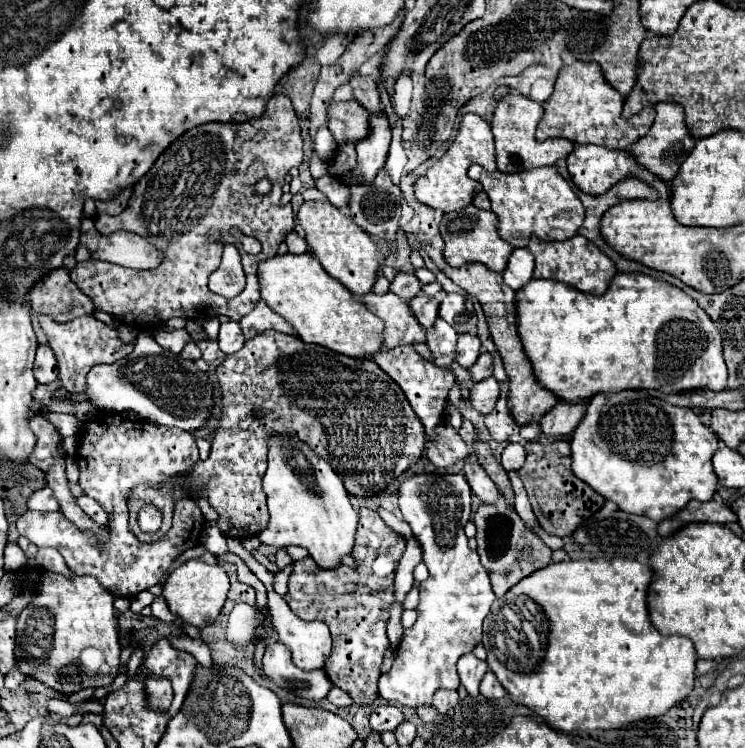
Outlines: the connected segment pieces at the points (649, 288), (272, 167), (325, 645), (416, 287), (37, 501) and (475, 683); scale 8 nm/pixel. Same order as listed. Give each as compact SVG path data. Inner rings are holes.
M618 273L604 295L586 295L566 283L550 279L532 279L516 291L518 333L524 351L532 361L534 375L542 387L564 401L578 403L596 393L618 393L624 389L658 389L662 393L680 393L688 389L722 391L728 371L722 357L722 339L718 329L682 289L650 275Z
M272 95L266 103L264 115L254 117L246 123L206 123L188 129L184 135L178 137L152 165L152 169L134 185L134 193L128 201L128 207L112 217L112 215L98 215L96 217L96 229L100 235L112 235L116 231L132 231L136 235L142 235L150 243L162 251L162 263L154 269L140 271L140 269L126 269L116 263L106 263L98 259L88 259L82 263L76 263L76 267L70 271L72 281L94 301L94 305L100 311L110 313L112 317L120 319L122 323L130 325L134 331L156 331L172 317L186 317L186 319L206 319L216 315L226 315L232 321L240 321L248 311L254 309L254 305L260 299L260 287L258 287L258 263L270 257L276 257L278 245L284 241L284 237L294 229L294 211L292 205L280 205L282 197L282 185L286 175L292 167L300 167L302 163L302 137L300 137L300 125L298 117L292 109L292 103L286 95ZM268 177L272 181L272 193L268 197L256 197L254 185L258 179ZM238 227L244 235L252 235L262 243L260 255L250 255L244 251L242 243L234 239L228 229ZM210 229L220 231L220 239L210 239ZM226 243L232 243L242 257L242 267L246 271L246 287L244 293L228 299L222 295L216 295L208 289L208 277L214 269L220 265L222 247Z
M274 589L268 591L268 609L270 609L270 615L272 615L272 623L278 631L278 641L292 651L292 661L296 663L296 667L304 669L304 671L322 669L324 661L330 655L330 647L332 647L332 639L330 639L330 631L326 627L326 623L322 623L322 621L304 621L304 619L296 617L290 611L284 597L278 595Z
M400 271L394 277L394 281L390 283L390 291L396 293L398 297L402 297L404 301L410 301L422 291L422 283L418 281L418 277L414 273L402 273Z
M44 487L44 489L36 491L28 499L28 509L36 509L36 511L42 511L42 513L48 513L48 511L58 511L60 505L58 505L54 493L50 491L50 487Z
M466 653L466 655L462 655L462 659L458 661L460 681L462 681L462 685L466 687L466 691L468 691L472 697L478 695L478 687L480 687L480 681L482 681L482 677L484 677L486 671L488 671L486 661L480 661L474 653Z

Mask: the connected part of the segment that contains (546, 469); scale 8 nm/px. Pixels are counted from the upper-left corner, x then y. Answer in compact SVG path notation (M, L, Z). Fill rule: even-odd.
M528 441L526 453L528 453L526 463L518 471L518 477L522 479L524 487L532 487L528 497L532 501L532 509L536 513L540 527L546 533L558 535L562 539L570 537L582 525L582 521L586 521L590 515L594 515L594 511L598 511L604 505L604 497L598 495L594 489L590 489L572 473L568 441L554 443Z

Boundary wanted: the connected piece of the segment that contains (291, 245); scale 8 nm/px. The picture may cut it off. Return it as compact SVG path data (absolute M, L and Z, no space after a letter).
M294 231L286 237L286 245L288 245L288 251L292 255L302 255L306 251L306 241L298 233L294 233Z

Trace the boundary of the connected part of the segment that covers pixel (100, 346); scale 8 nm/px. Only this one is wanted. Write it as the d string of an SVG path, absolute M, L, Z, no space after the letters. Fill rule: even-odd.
M48 315L40 317L40 325L48 337L48 345L52 347L56 359L58 359L58 369L60 369L60 381L62 387L70 393L82 393L84 391L84 377L90 371L92 365L96 363L114 363L122 357L126 357L132 351L132 345L124 345L114 327L104 325L102 321L94 317L78 317L68 323L56 323Z

